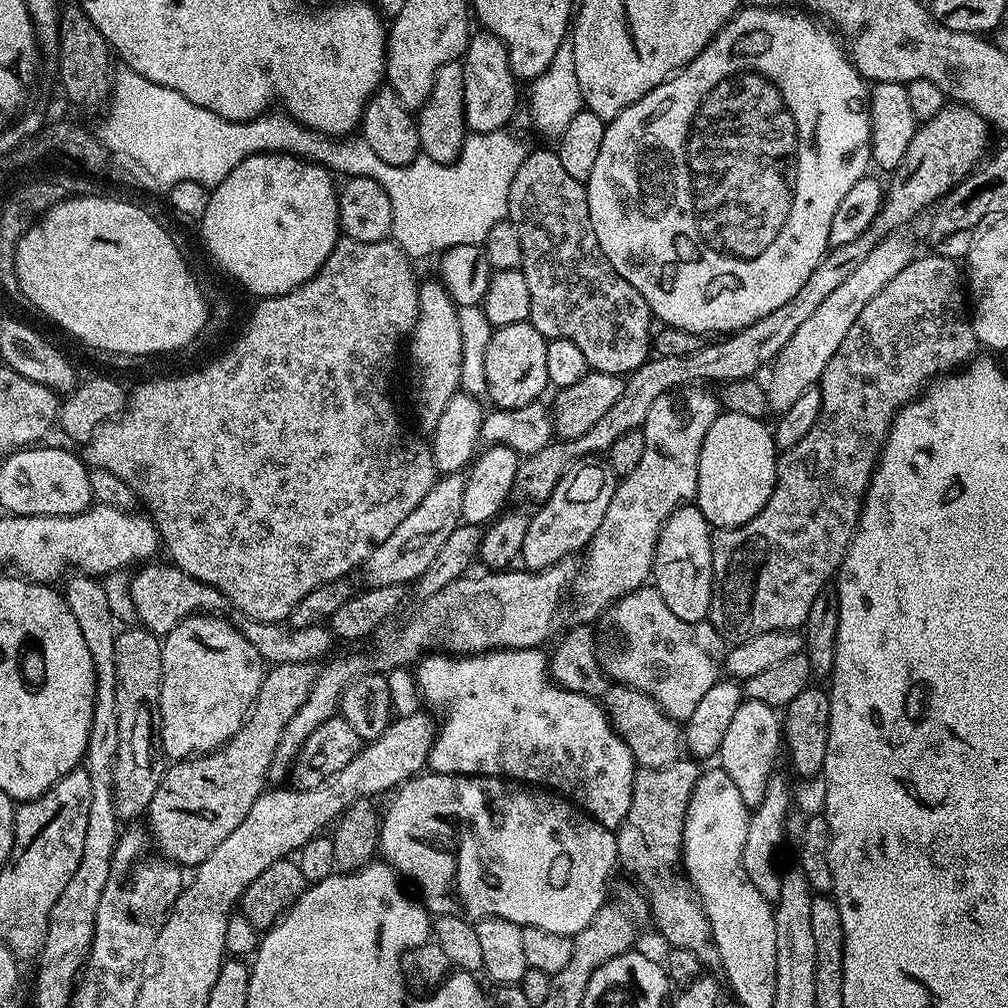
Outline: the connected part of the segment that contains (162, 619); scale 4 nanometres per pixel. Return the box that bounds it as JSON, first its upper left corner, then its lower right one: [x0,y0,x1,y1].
[128,562,226,636]

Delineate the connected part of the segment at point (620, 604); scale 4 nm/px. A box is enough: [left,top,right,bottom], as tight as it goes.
[596,586,726,721]

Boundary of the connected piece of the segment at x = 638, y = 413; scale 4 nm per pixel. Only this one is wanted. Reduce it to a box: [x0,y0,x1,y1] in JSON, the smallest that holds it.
[512,103,990,502]

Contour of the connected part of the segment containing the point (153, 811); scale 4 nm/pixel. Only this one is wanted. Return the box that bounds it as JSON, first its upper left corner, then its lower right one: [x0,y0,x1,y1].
[146,662,317,866]

